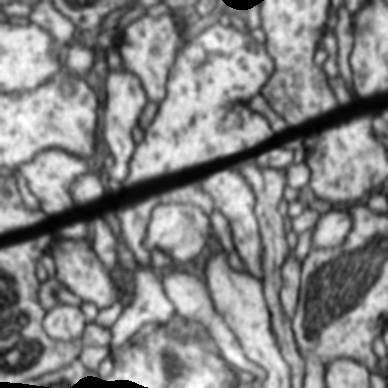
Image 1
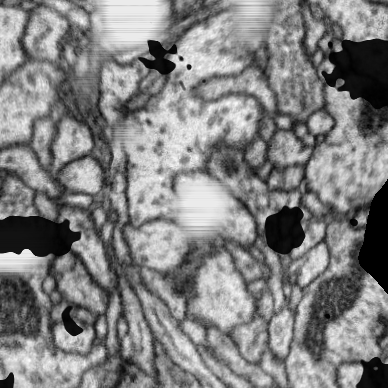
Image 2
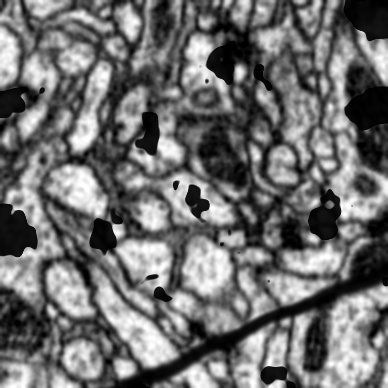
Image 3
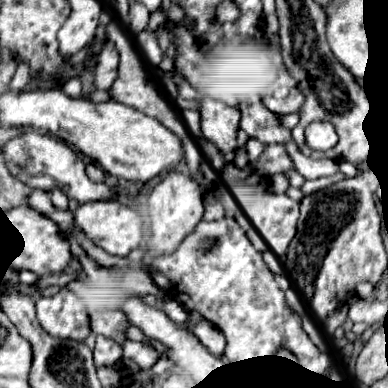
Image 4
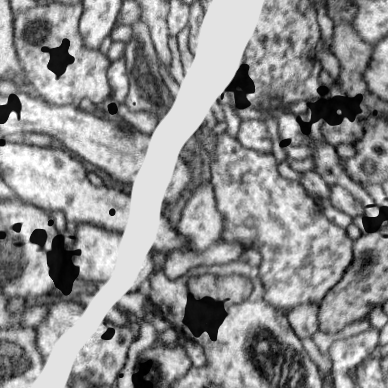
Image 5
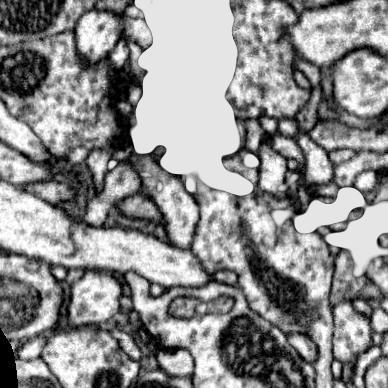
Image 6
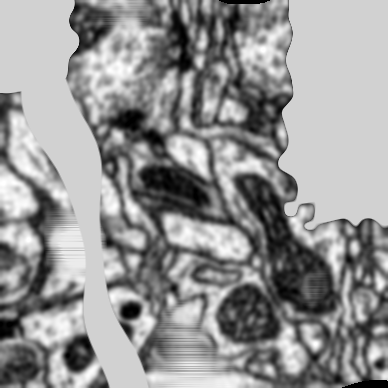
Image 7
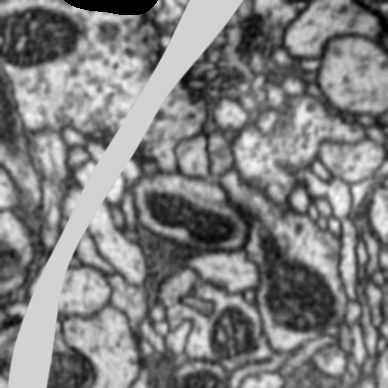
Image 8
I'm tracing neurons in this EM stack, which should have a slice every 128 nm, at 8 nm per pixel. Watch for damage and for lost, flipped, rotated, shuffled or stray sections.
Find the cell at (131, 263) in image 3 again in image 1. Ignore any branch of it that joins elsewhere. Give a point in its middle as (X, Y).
(183, 230)

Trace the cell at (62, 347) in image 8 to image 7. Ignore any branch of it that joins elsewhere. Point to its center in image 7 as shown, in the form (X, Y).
(3, 364)

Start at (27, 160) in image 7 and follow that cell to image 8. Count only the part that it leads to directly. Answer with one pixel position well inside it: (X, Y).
(127, 259)

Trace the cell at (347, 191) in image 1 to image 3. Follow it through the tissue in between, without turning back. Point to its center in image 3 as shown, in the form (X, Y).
(372, 145)

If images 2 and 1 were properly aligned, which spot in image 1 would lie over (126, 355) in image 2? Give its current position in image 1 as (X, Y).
(114, 345)

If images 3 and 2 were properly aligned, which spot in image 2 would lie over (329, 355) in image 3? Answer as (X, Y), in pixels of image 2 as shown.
(334, 354)

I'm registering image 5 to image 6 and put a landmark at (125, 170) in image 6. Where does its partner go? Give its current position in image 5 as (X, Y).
(123, 134)

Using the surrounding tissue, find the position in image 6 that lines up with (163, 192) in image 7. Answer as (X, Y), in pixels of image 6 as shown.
(140, 227)

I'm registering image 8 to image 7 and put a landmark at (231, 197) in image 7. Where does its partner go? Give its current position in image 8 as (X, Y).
(226, 212)

